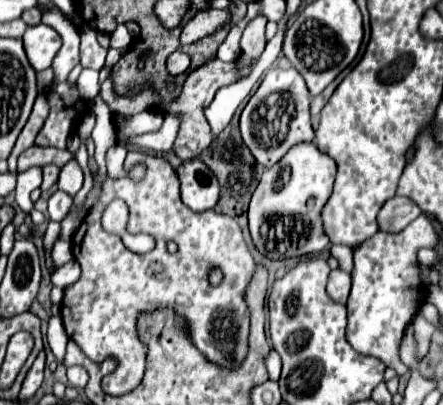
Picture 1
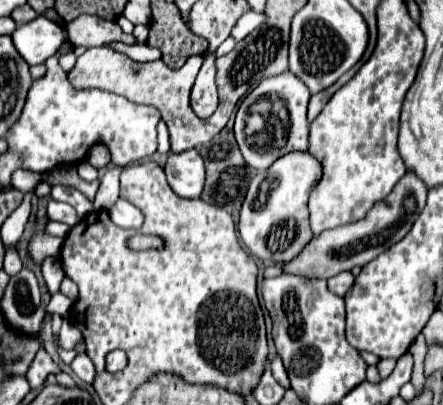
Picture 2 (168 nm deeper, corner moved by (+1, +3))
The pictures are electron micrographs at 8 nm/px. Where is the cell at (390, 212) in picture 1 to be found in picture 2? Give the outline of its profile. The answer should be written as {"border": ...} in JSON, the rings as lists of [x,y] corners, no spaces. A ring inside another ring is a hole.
{"border":[[[407,170],[403,174],[403,178],[395,184],[393,192],[385,200],[377,202],[363,220],[321,232],[293,260],[281,264],[281,270],[285,274],[297,274],[297,276],[307,278],[307,280],[317,280],[317,278],[327,280],[327,278],[343,272],[343,270],[351,270],[353,266],[365,266],[367,262],[377,258],[381,252],[385,252],[389,246],[399,242],[409,232],[409,228],[413,226],[413,222],[421,214],[425,200],[427,200],[425,184],[413,172]],[[407,196],[415,198],[415,210],[413,212],[405,210],[405,198]]]}

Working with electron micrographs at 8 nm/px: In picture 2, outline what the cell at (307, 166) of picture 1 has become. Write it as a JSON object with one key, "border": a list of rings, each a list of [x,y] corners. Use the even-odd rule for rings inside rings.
{"border":[[[291,152],[281,156],[269,170],[269,182],[275,186],[267,192],[265,204],[257,200],[261,192],[261,182],[264,174],[256,175],[249,183],[248,192],[241,206],[241,220],[239,220],[239,234],[249,252],[257,258],[267,262],[283,262],[295,258],[303,246],[313,238],[309,228],[309,212],[307,212],[307,198],[315,188],[317,180],[321,178],[321,164],[309,152]]]}

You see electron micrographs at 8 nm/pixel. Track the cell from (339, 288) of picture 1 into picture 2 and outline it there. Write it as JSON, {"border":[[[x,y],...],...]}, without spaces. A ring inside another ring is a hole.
{"border":[[[339,272],[333,278],[329,278],[329,290],[337,296],[345,296],[351,286],[353,286],[353,274],[351,272]]]}

